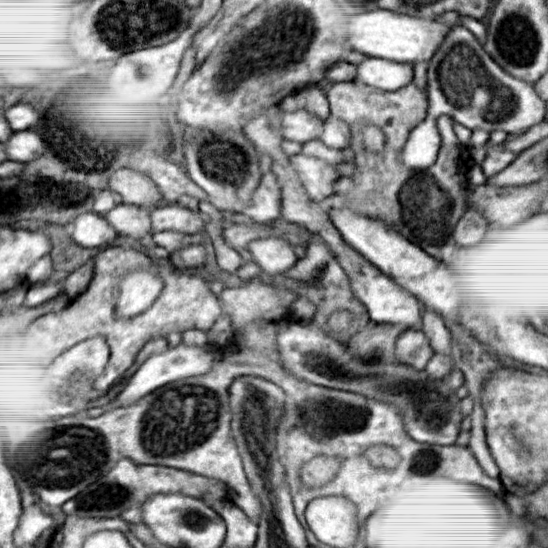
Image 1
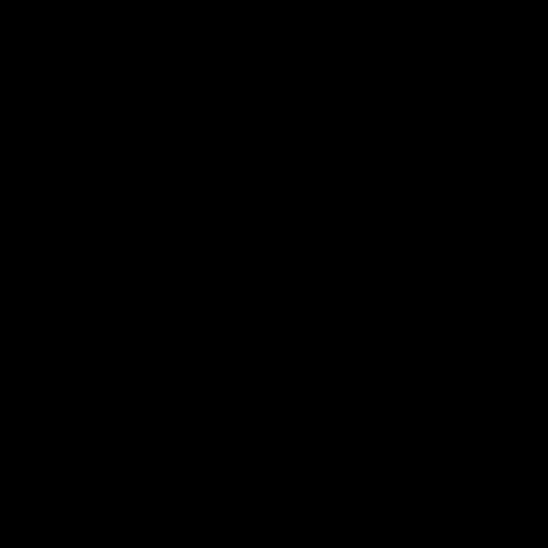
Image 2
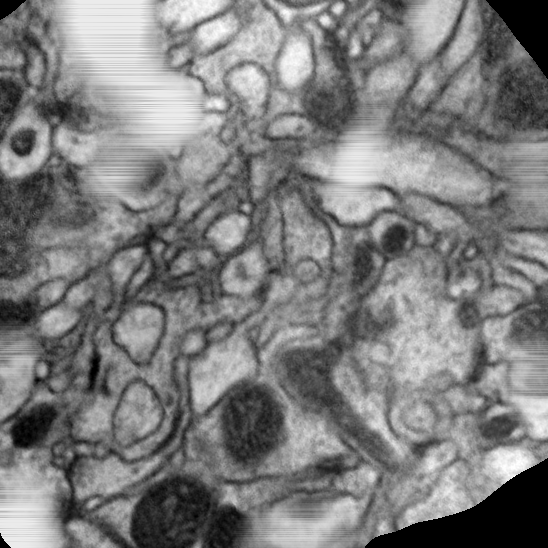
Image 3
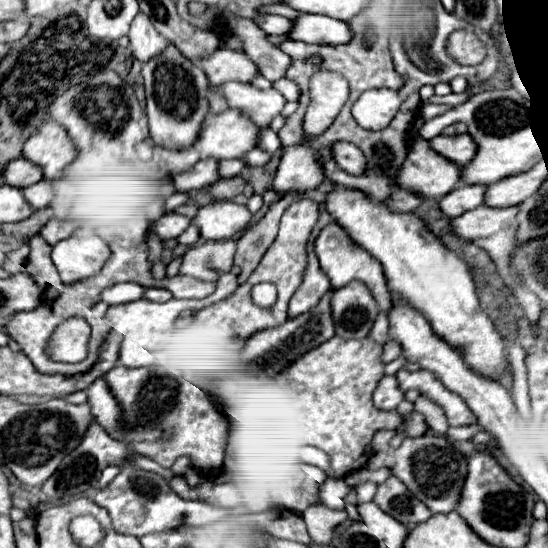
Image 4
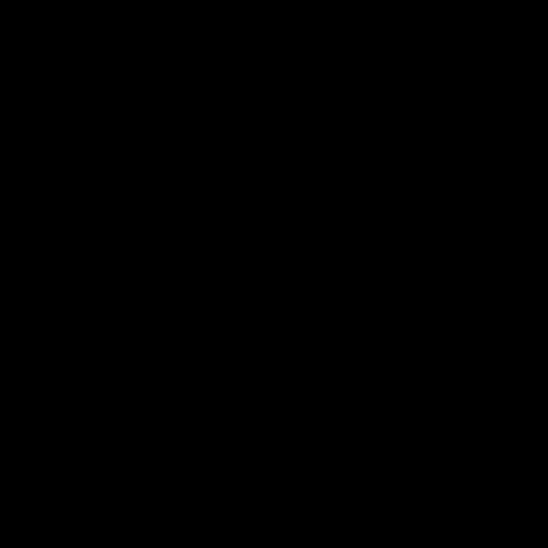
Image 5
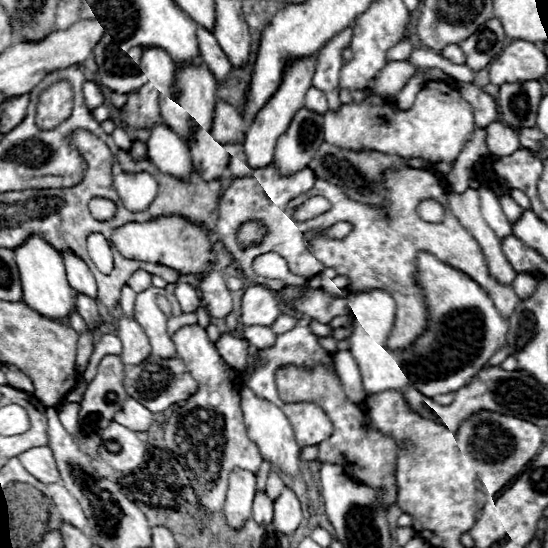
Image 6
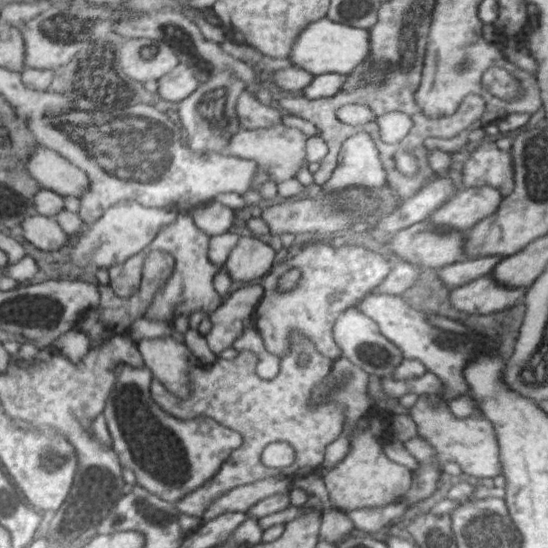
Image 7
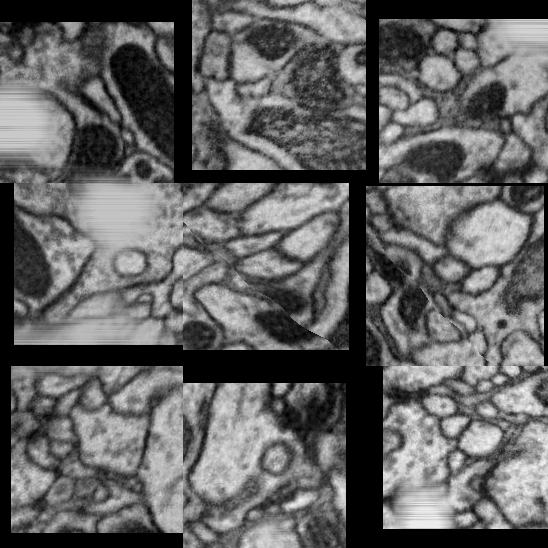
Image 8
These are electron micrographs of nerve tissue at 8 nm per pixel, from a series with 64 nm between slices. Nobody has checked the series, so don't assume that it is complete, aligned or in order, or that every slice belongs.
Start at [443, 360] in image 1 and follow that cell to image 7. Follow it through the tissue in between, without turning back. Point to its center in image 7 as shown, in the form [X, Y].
[411, 369]

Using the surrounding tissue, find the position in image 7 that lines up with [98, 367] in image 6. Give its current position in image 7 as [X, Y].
[245, 67]

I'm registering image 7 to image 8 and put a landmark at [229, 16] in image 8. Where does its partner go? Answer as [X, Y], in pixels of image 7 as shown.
[16, 6]

